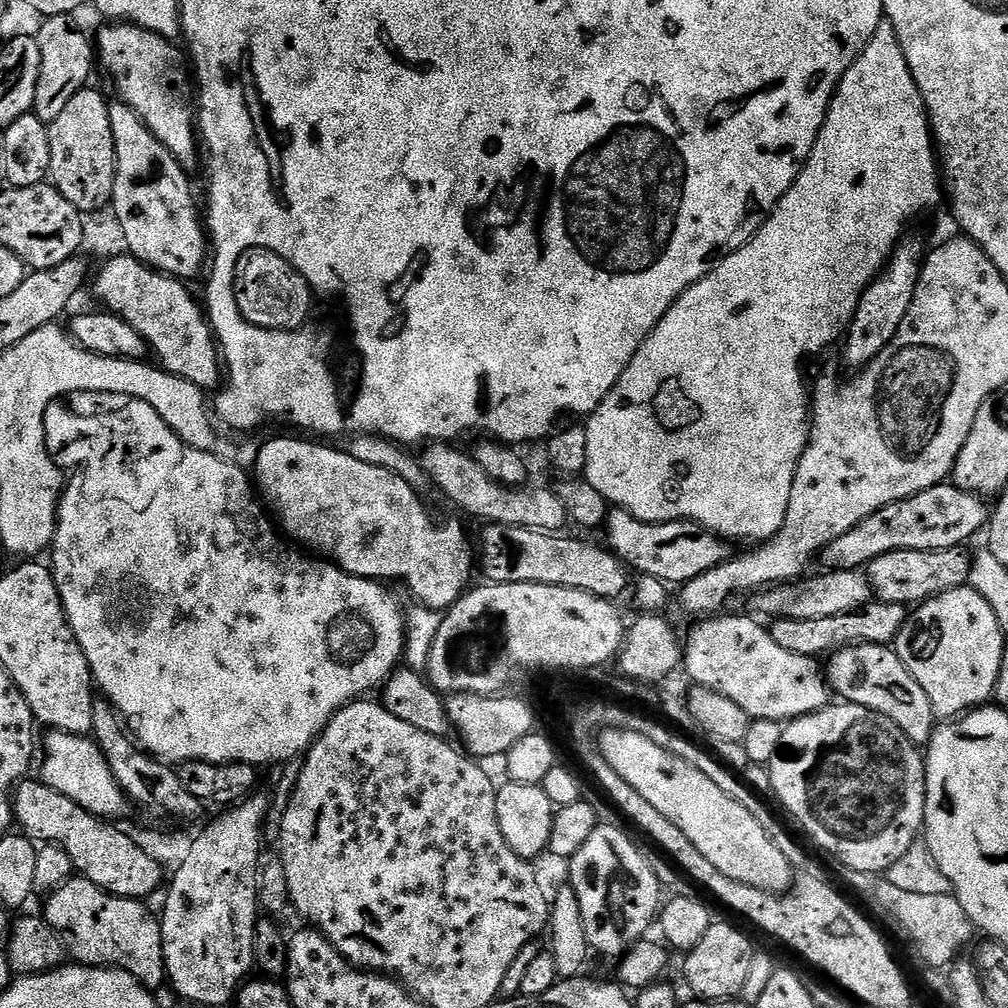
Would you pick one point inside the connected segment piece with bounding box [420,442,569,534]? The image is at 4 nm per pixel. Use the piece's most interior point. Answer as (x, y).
(458, 477)

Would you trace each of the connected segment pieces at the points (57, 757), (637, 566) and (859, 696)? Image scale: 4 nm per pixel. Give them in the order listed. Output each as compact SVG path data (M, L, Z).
M74 732L47 733L49 736L42 740L42 752L44 748L44 773L42 779L58 794L73 800L78 806L82 806L87 812L92 812L101 818L116 818L126 805L126 797L102 750L96 744L95 739L84 734Z
M613 507L606 521L607 543L633 573L653 576L665 585L683 586L698 578L723 560L729 559L729 545L715 532L710 532L692 520L668 520L665 524L651 524L634 518L625 508Z
M847 644L831 653L827 660L826 679L831 691L835 695L837 692L841 701L869 708L890 718L890 722L894 722L910 742L918 746L927 745L934 731L932 703L895 650L886 644Z

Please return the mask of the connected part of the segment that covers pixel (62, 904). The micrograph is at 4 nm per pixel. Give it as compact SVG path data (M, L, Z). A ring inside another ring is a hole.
M73 878L61 884L55 892L47 897L48 905L42 909L42 915L54 931L60 933L66 941L66 952L75 963L85 966L107 966L121 968L124 972L144 985L149 990L165 987L164 943L157 913L147 908L147 903L130 896L113 896L98 887L94 882L83 878Z

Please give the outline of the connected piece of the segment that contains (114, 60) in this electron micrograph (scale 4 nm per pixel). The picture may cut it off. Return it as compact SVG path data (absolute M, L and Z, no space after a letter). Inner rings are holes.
M108 22L101 30L100 37L94 40L94 48L98 53L98 60L104 63L112 84L123 103L129 104L142 118L142 122L158 140L170 152L176 156L176 160L185 170L192 170L196 164L196 144L198 148L198 128L194 123L194 88L190 83L190 68L186 63L183 51L175 48L173 41L167 36L159 36L145 28L139 28L137 24L127 22Z

